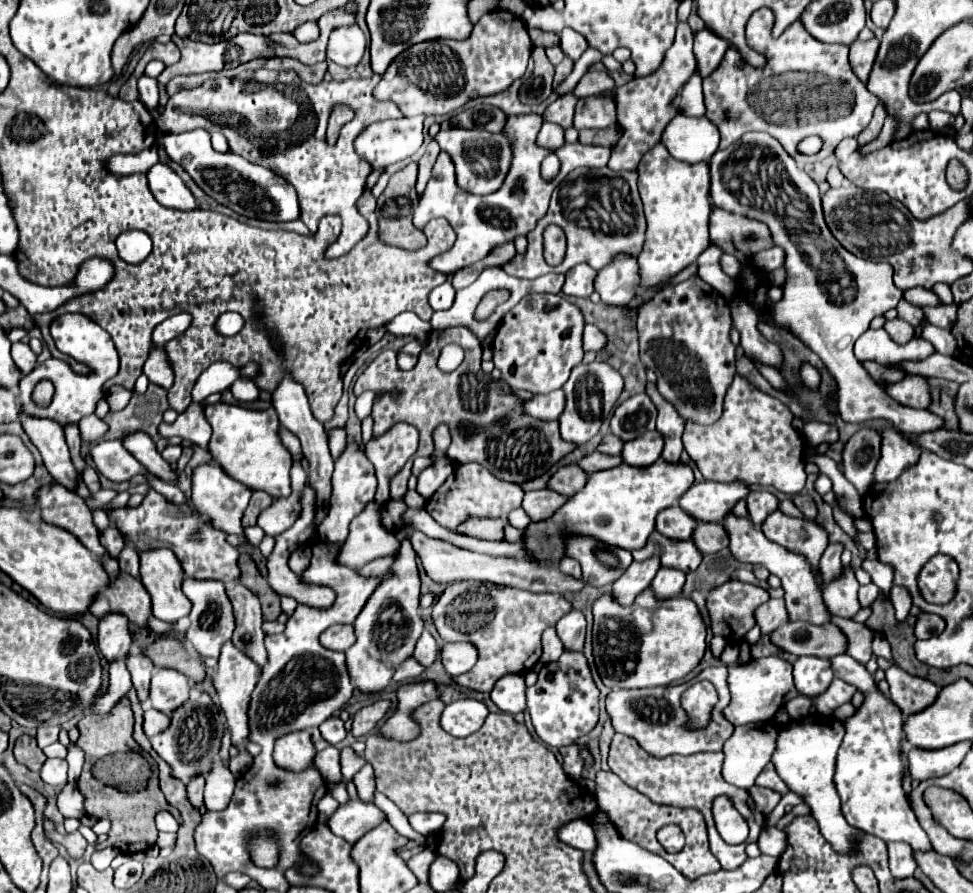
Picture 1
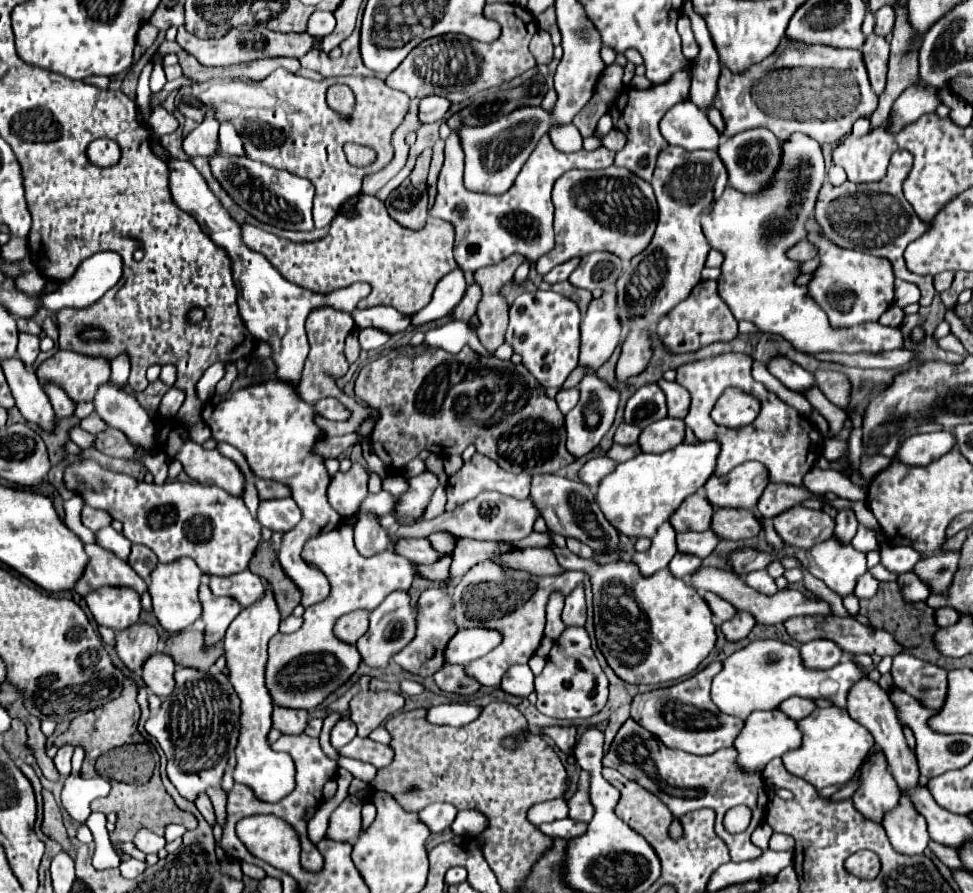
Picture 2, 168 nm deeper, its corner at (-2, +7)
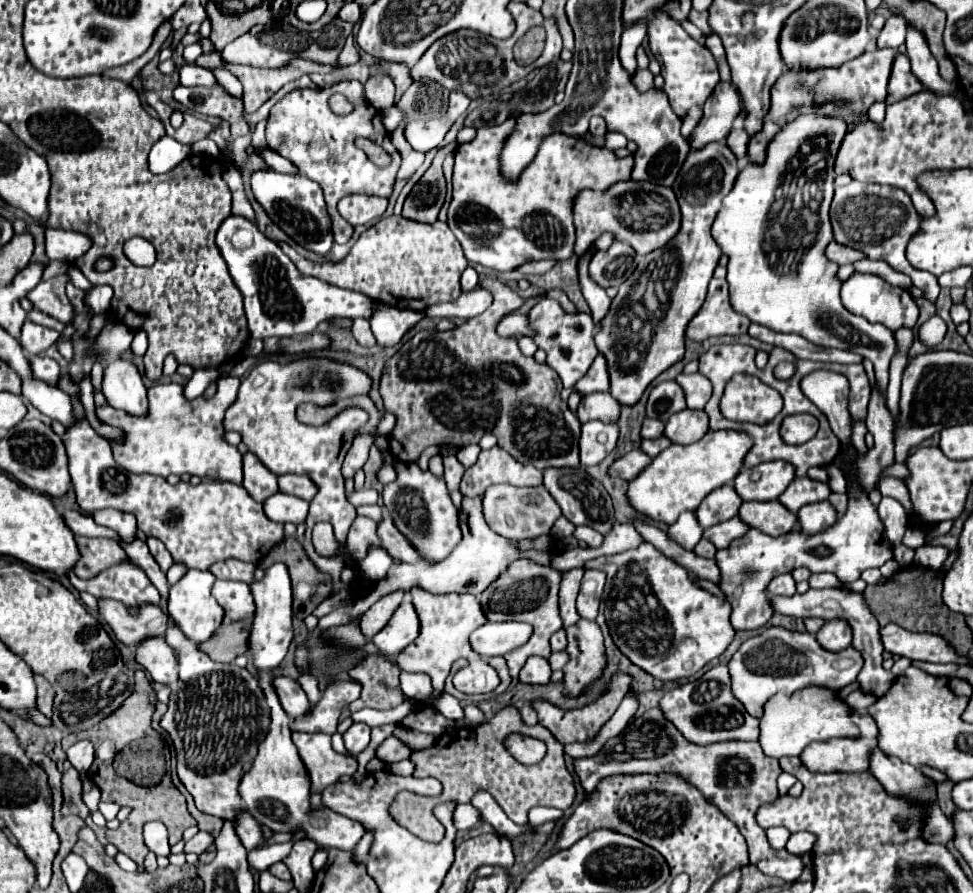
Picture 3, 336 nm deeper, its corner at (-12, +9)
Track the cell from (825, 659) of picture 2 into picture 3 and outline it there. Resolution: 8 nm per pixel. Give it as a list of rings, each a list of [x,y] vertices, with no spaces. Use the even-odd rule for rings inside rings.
[[[830,619],[822,625],[816,639],[828,651],[842,651],[852,643],[852,629],[844,619]]]

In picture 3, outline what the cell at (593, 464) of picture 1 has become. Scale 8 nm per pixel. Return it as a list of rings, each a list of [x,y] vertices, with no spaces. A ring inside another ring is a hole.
[[[664,435],[658,439],[644,439],[642,441],[642,451],[646,451],[650,457],[656,457],[666,447],[670,447],[670,439],[664,439]]]

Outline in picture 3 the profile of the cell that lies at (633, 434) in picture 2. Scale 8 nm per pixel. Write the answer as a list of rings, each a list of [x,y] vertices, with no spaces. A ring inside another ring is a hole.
[[[646,419],[644,425],[642,425],[642,437],[644,439],[660,437],[662,435],[662,427],[664,427],[664,423],[660,419]]]

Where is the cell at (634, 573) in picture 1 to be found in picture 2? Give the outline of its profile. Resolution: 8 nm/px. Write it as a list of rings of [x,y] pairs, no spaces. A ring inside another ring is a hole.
[[[664,523],[664,525],[660,525],[656,537],[652,539],[652,547],[644,553],[632,555],[632,561],[636,561],[636,565],[644,577],[654,575],[656,571],[664,569],[670,563],[670,559],[676,555],[674,537],[676,537],[676,531],[672,529],[672,525]]]

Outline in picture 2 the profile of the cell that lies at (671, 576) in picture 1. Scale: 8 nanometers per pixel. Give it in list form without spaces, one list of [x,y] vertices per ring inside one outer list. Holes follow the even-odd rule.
[[[676,553],[676,557],[670,561],[670,565],[668,565],[668,569],[670,569],[670,573],[674,575],[674,577],[680,577],[680,579],[684,579],[686,575],[690,577],[698,567],[700,567],[700,563],[702,563],[702,559],[698,559],[698,557],[694,557],[694,555],[686,555],[686,553]]]

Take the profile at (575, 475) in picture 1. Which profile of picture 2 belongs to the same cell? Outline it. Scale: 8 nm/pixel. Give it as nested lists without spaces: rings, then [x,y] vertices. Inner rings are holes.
[[[596,455],[584,463],[584,467],[578,471],[578,477],[582,483],[596,487],[602,477],[606,477],[608,473],[614,471],[614,467],[616,467],[616,463],[612,459],[604,457],[604,455]]]

